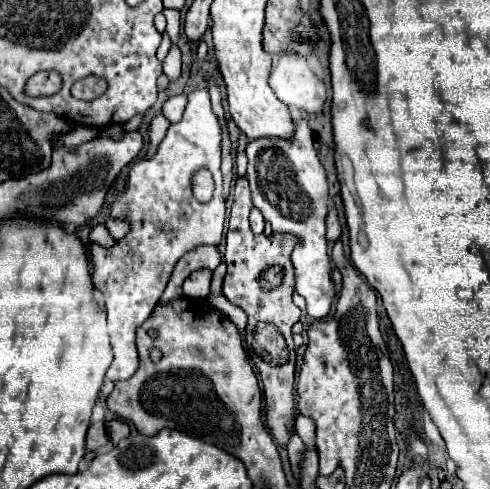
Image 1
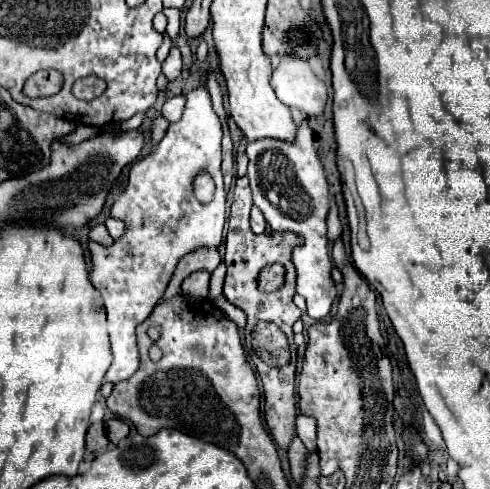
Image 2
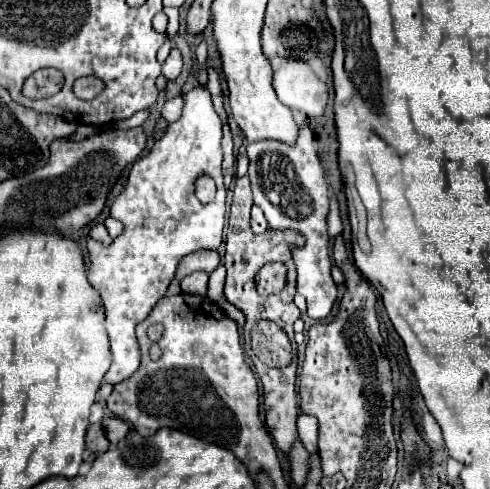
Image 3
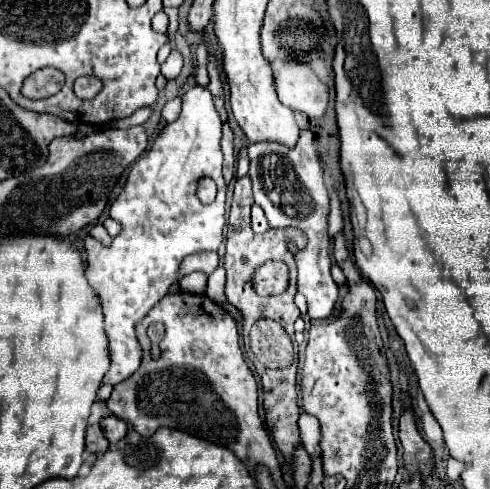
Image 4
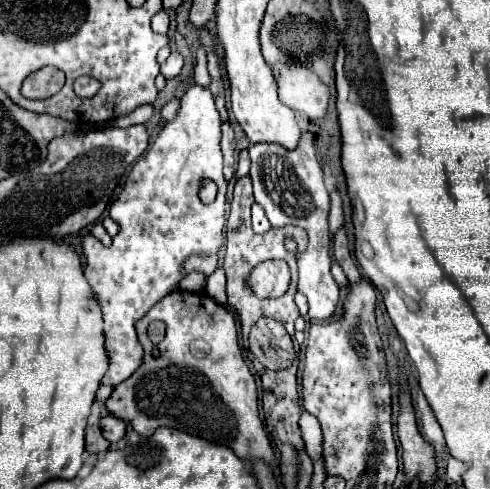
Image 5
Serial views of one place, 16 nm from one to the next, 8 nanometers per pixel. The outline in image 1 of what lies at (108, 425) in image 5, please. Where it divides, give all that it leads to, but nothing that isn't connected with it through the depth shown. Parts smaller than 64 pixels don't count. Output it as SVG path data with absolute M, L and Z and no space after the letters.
M110 420L110 422L106 422L106 428L108 428L108 438L114 446L118 446L118 442L130 434L128 424L122 420Z

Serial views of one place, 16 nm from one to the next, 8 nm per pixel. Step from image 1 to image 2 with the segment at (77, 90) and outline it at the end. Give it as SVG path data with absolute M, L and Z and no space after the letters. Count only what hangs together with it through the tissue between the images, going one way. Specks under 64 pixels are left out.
M96 76L80 78L72 86L72 94L76 98L82 98L82 100L92 100L92 98L100 96L104 90L106 90L106 82L102 78L96 78Z

